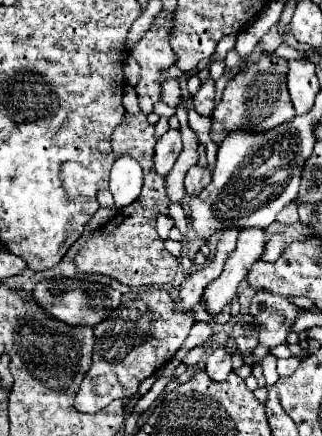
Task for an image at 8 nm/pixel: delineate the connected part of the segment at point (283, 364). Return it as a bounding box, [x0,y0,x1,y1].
[277,357,299,377]

